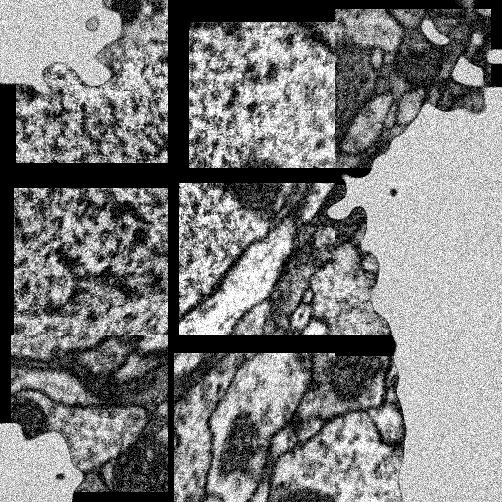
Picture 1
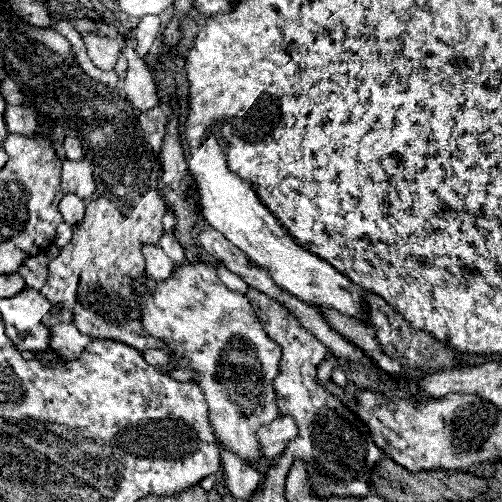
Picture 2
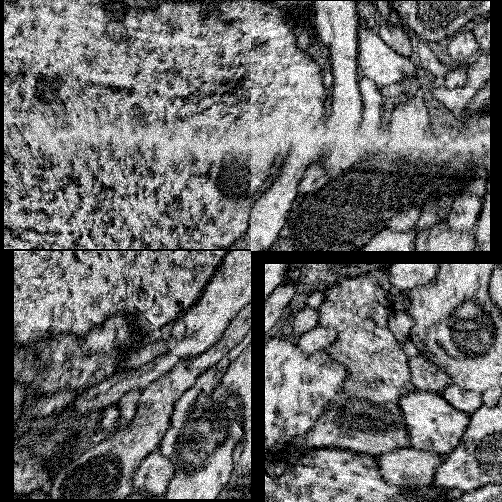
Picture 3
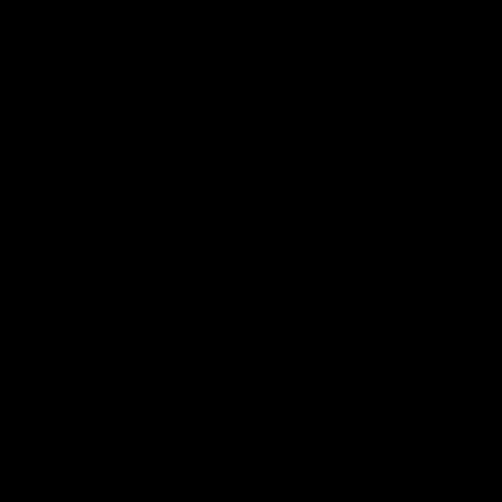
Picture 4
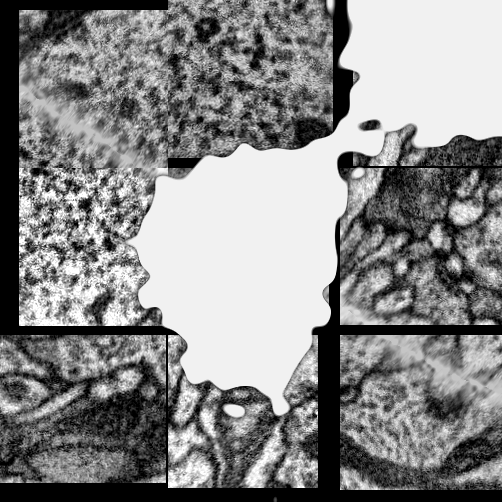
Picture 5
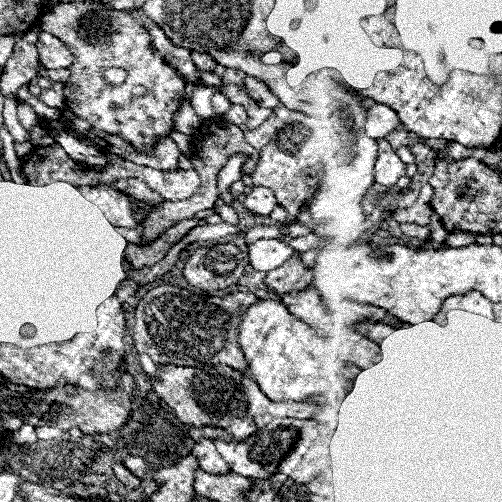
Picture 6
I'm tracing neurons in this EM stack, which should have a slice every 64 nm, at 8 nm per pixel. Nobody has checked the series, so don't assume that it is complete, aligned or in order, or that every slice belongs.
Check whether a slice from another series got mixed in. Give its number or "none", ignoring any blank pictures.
6

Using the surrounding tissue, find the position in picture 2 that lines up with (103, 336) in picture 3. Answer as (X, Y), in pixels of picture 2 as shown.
(386, 316)

